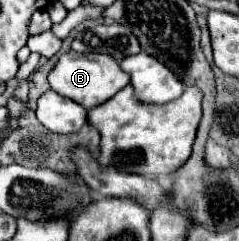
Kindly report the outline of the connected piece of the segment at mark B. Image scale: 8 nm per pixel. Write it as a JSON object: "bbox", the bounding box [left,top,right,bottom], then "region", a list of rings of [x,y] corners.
{"bbox":[48,50,130,110],"region":[[[73,50],[60,56],[58,64],[48,74],[48,80],[50,80],[50,86],[52,86],[54,92],[58,92],[64,98],[70,98],[70,100],[78,102],[86,110],[104,104],[120,88],[124,88],[130,82],[128,74],[118,66],[118,62],[114,58],[108,58],[108,54],[98,54],[98,52],[92,52],[92,54],[76,54]]]}

